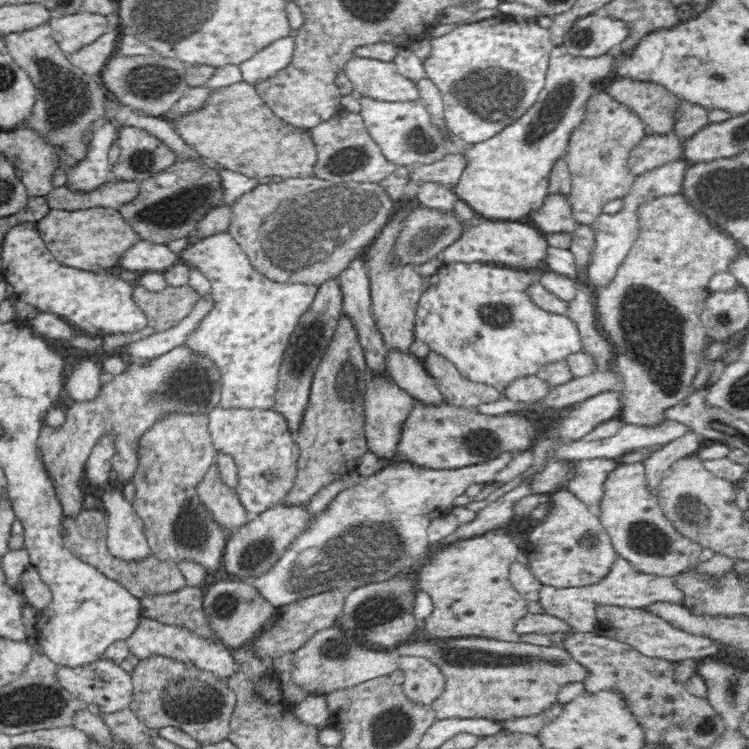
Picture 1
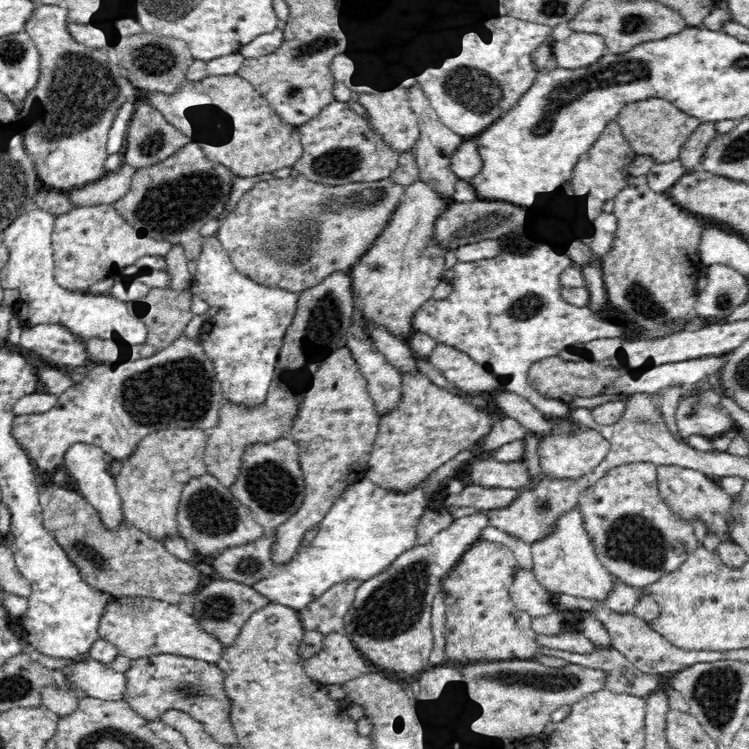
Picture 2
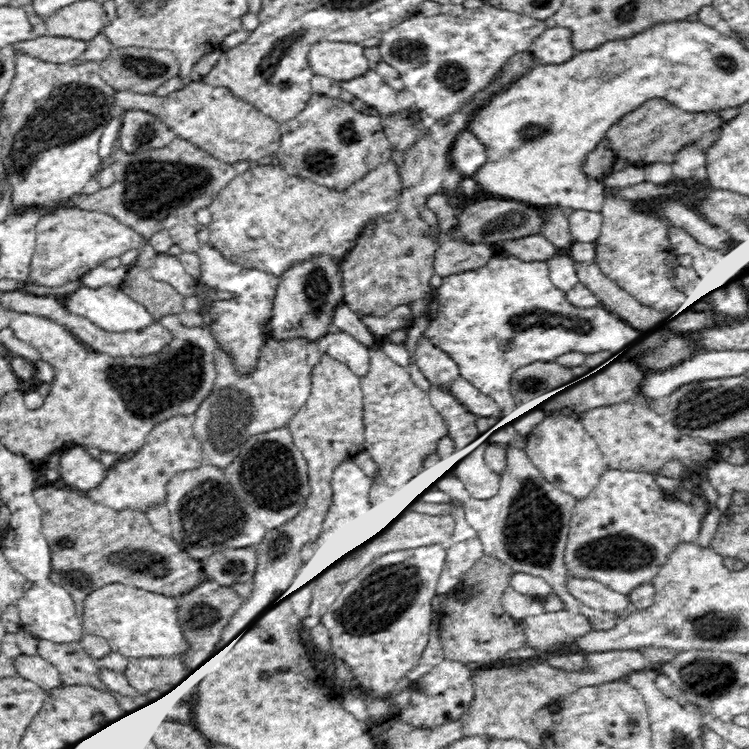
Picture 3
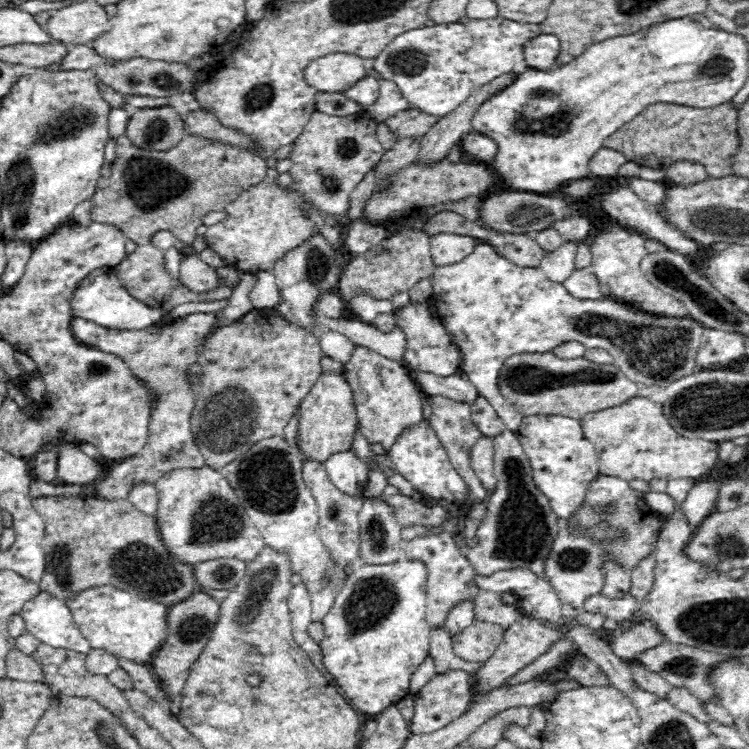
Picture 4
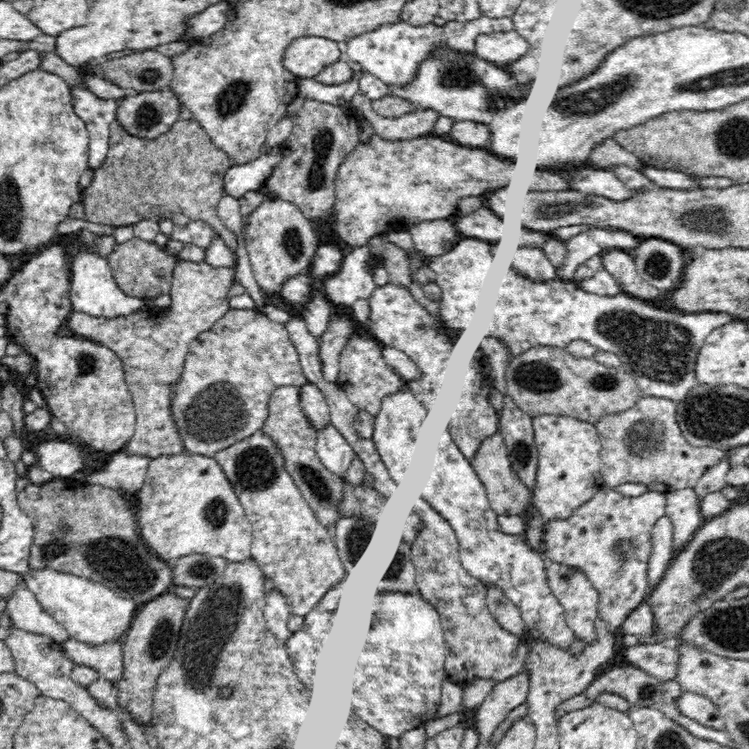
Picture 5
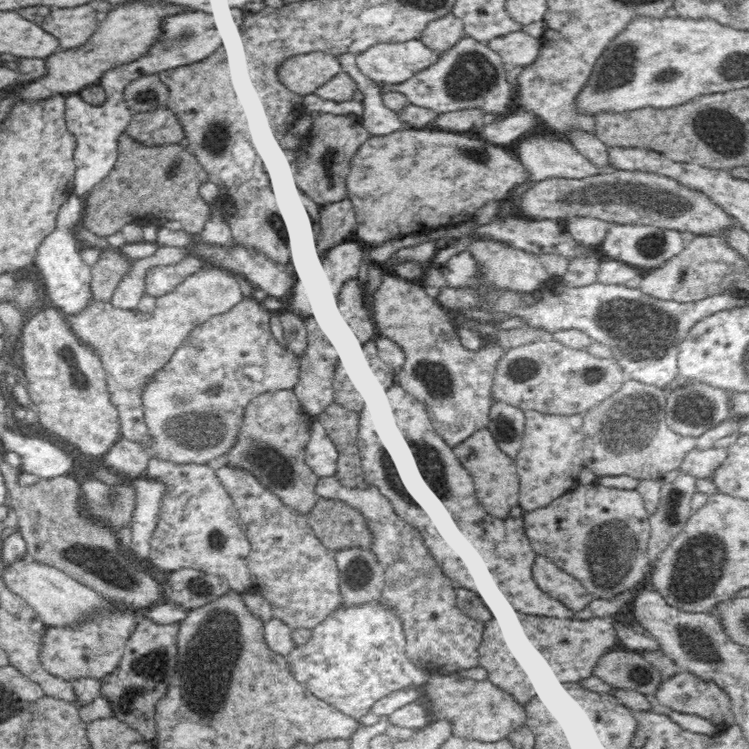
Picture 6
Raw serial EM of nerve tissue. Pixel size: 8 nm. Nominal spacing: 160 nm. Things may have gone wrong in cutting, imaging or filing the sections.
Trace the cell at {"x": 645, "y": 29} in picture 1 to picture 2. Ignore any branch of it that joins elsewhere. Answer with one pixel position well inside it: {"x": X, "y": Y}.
{"x": 624, "y": 24}

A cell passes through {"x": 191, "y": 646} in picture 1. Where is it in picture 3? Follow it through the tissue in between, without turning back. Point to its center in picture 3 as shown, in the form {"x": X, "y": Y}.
{"x": 136, "y": 623}

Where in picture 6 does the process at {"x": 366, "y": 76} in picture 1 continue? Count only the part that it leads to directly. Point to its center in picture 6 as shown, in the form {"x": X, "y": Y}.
{"x": 304, "y": 75}

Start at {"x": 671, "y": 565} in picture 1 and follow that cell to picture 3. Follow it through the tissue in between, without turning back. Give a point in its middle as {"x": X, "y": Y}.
{"x": 622, "y": 534}

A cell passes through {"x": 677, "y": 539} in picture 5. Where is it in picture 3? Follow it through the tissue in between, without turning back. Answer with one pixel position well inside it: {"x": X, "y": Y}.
{"x": 699, "y": 605}

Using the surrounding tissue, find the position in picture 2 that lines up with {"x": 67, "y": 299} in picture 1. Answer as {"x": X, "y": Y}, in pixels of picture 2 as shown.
{"x": 67, "y": 309}

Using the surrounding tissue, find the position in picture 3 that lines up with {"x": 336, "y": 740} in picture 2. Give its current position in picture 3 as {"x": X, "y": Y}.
{"x": 326, "y": 737}

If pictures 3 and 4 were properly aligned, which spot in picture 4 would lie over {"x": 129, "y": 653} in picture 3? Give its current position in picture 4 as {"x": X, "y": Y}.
{"x": 135, "y": 659}

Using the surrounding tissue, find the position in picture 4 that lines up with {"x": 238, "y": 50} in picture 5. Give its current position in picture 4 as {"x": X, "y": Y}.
{"x": 245, "y": 68}

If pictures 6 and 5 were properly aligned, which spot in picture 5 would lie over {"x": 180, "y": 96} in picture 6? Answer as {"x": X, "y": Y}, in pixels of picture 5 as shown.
{"x": 176, "y": 79}

